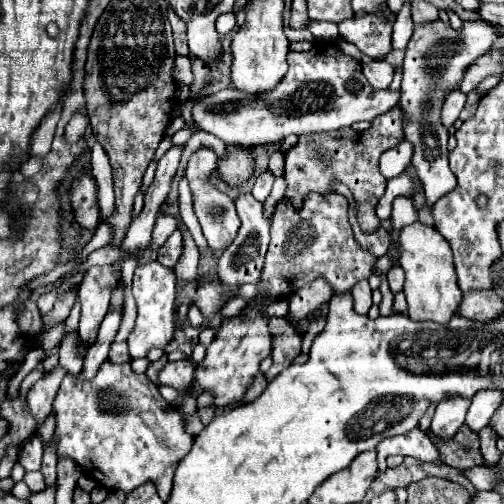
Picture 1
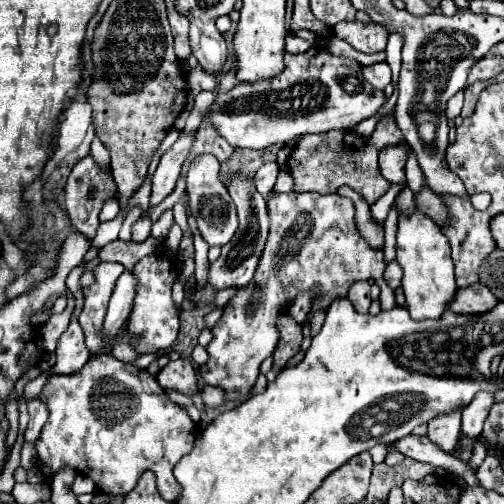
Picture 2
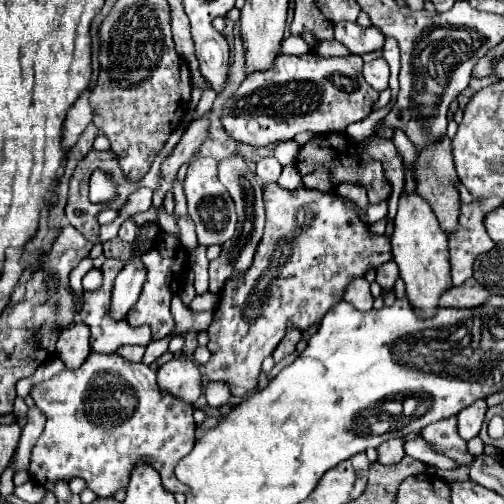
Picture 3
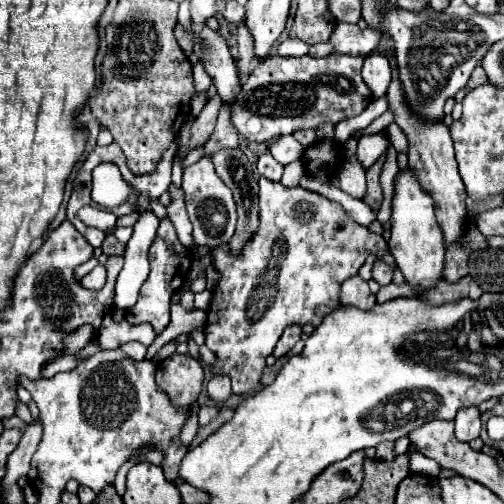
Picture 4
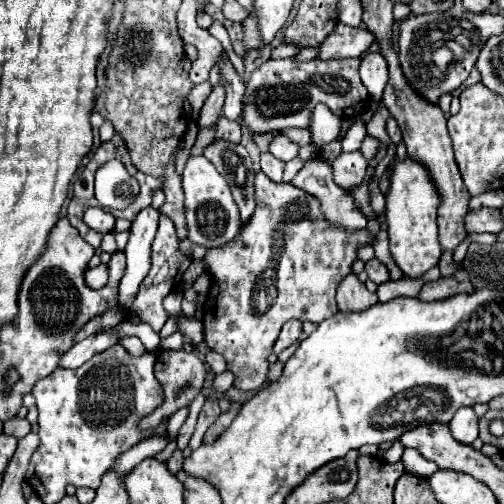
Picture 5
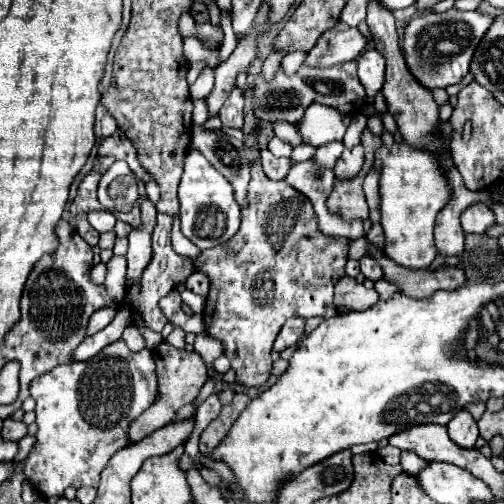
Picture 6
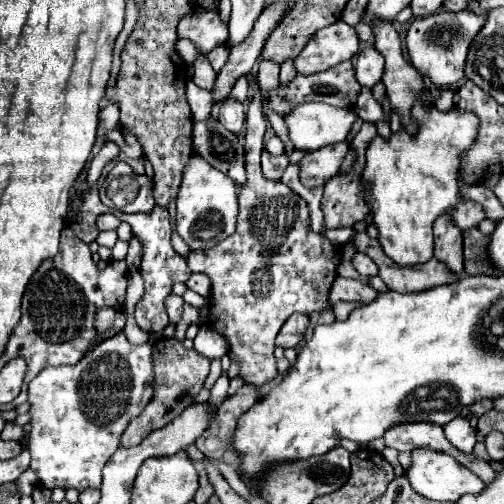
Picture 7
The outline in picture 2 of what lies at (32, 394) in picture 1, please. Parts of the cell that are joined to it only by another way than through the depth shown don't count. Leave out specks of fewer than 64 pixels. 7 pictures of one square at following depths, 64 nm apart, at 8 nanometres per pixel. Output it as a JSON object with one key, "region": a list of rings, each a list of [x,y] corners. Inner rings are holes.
{"region":[[[34,396],[32,400],[28,400],[28,414],[30,414],[30,422],[24,432],[24,442],[32,444],[32,442],[36,442],[42,426],[48,420],[48,410],[44,408],[44,404],[40,404],[40,396]]]}

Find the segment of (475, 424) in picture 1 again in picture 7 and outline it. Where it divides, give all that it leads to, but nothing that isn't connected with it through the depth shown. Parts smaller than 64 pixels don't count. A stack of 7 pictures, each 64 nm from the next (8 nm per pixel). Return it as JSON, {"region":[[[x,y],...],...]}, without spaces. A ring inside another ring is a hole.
{"region":[[[456,418],[444,426],[448,442],[462,454],[472,454],[476,440],[476,429],[470,426],[466,418]]]}

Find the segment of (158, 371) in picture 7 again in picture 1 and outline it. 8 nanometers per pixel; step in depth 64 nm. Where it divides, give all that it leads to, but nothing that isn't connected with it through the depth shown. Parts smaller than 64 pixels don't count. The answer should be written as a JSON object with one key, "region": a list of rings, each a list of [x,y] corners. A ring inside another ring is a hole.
{"region":[[[190,358],[178,360],[178,362],[168,362],[162,368],[162,372],[158,376],[158,382],[166,384],[166,386],[172,386],[180,392],[190,390],[192,382],[194,382],[194,362]]]}

